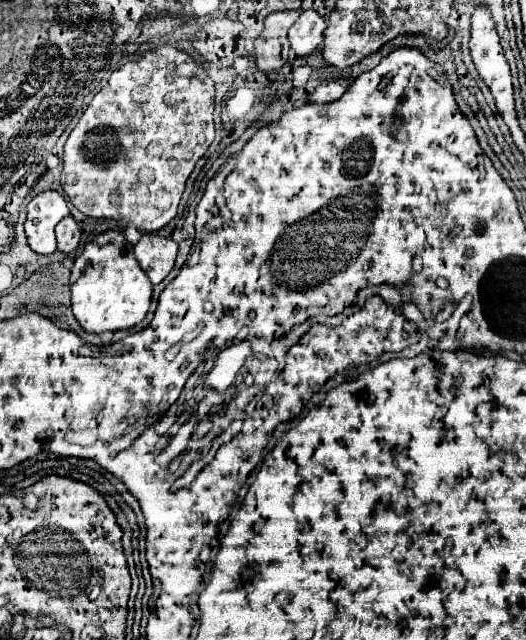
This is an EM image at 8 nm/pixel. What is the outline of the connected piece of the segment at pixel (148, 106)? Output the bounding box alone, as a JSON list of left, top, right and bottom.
[62,45,214,233]

